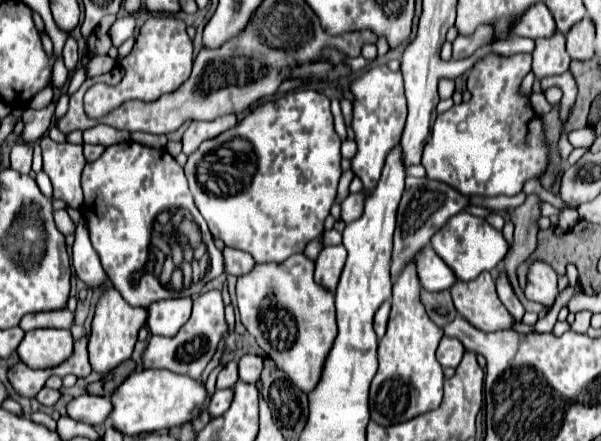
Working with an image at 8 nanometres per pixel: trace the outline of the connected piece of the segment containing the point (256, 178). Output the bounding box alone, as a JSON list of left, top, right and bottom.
[185,90,341,264]

